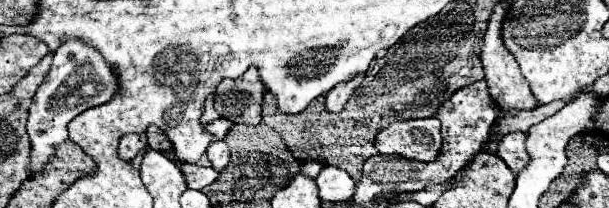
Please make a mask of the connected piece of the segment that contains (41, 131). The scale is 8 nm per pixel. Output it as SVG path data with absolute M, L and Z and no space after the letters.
M71 40L71 44L63 44L55 50L51 70L45 74L45 80L39 84L27 120L27 134L31 140L31 164L29 164L29 180L43 170L43 166L51 160L55 148L67 140L67 124L87 108L105 104L115 96L115 76L111 76L111 68L103 64L99 52L95 52L87 44L79 44L79 40Z

